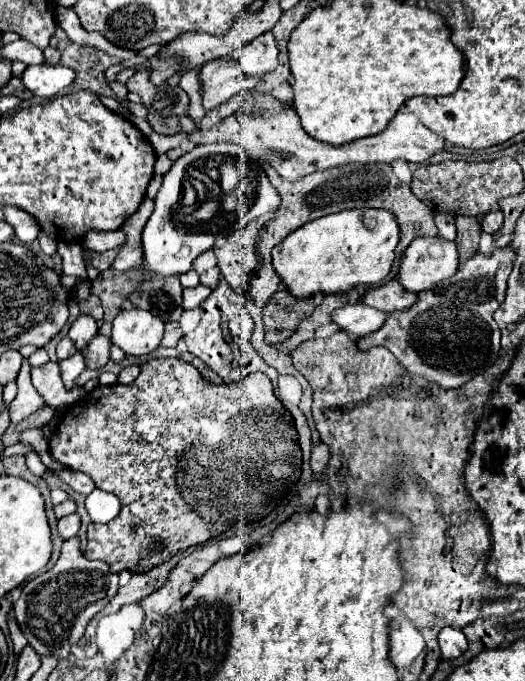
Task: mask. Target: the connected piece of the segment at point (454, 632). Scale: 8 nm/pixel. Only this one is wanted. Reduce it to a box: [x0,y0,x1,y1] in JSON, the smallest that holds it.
[438,627,468,659]

